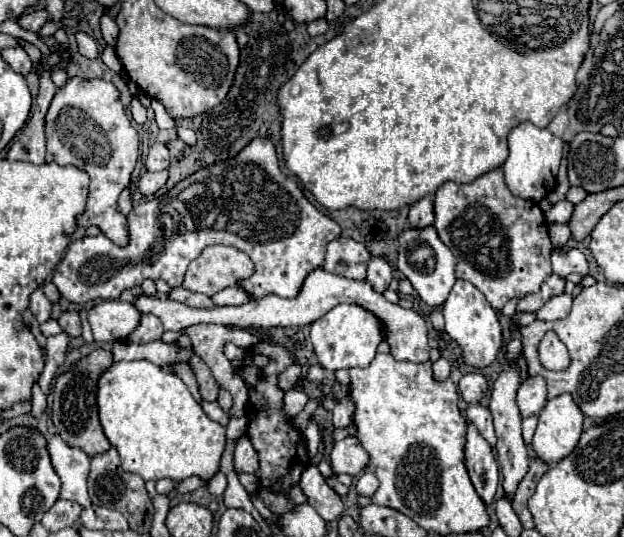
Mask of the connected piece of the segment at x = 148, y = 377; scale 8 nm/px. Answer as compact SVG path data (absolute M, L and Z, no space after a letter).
M148 360L114 362L98 382L98 414L106 438L118 450L122 458L122 468L142 476L144 480L170 478L182 482L190 476L198 476L208 482L220 472L220 459L226 448L226 428L210 420L202 406L192 398L186 384L170 372Z

